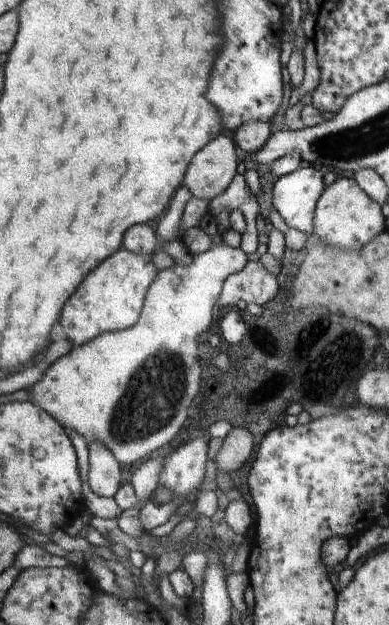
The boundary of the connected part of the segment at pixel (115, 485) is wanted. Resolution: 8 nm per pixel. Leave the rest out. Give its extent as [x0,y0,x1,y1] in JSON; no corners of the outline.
[87,440,121,496]

